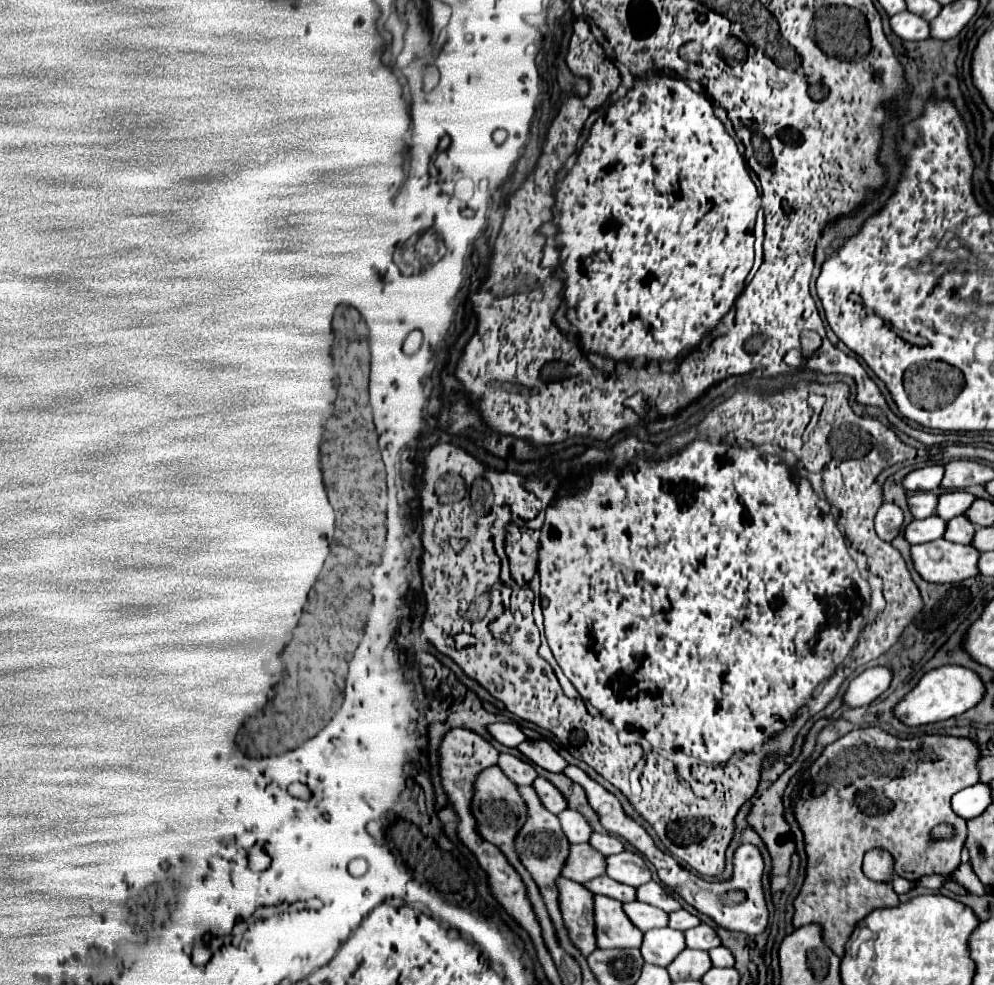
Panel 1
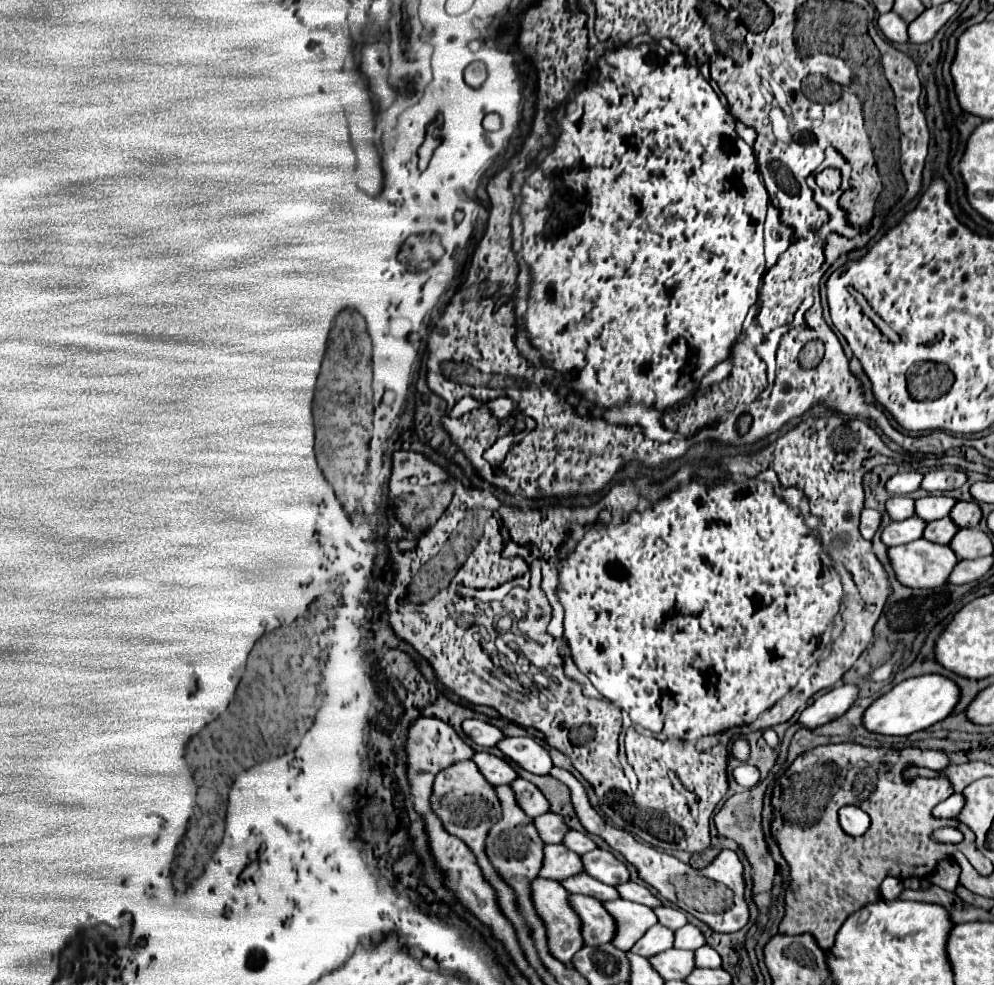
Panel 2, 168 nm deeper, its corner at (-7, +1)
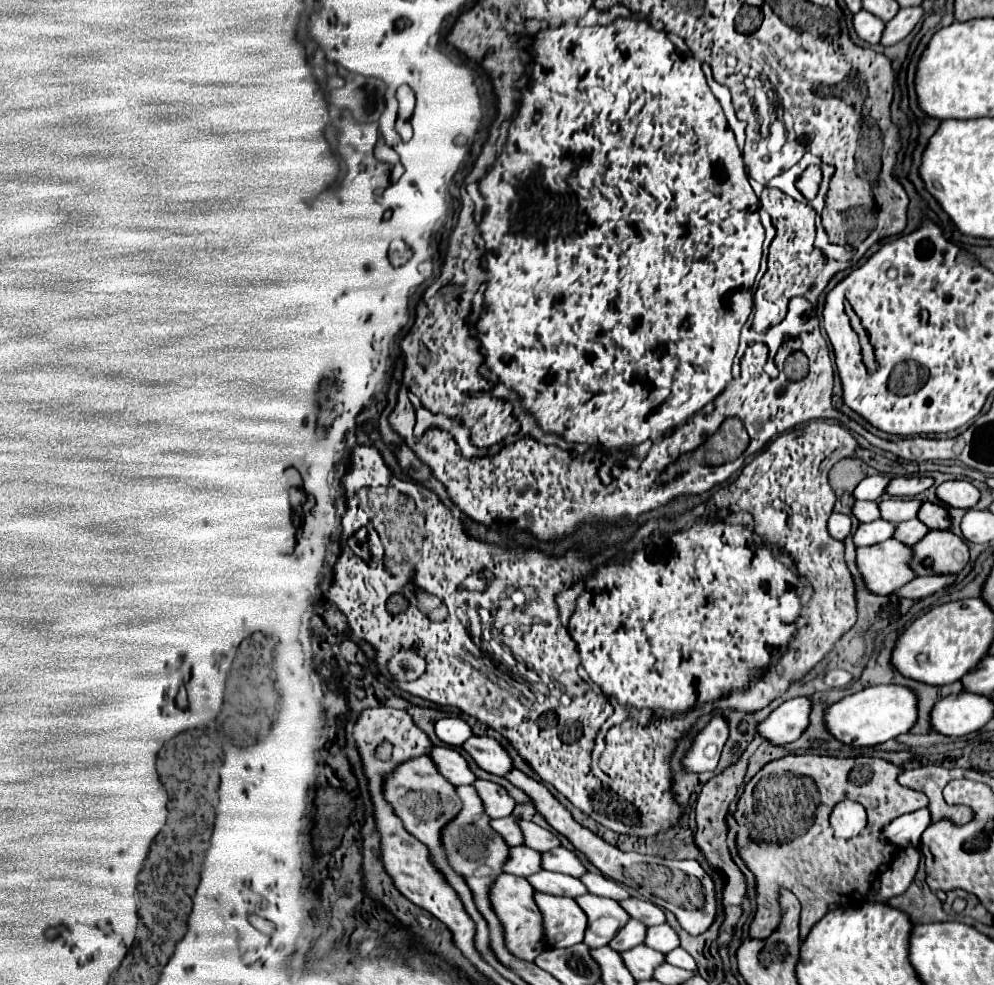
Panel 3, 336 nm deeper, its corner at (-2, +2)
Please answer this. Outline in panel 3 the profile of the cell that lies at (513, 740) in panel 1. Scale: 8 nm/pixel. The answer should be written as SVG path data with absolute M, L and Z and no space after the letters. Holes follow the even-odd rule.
M447 717L447 719L439 719L435 723L435 735L447 743L449 747L459 747L463 745L473 733L471 733L471 727L463 721L463 719L453 719L453 717Z

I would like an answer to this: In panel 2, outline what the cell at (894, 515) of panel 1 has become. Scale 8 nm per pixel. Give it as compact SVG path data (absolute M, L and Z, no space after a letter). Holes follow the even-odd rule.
M862 510L862 520L860 520L860 532L866 540L872 540L874 534L880 530L882 524L882 514L878 510Z

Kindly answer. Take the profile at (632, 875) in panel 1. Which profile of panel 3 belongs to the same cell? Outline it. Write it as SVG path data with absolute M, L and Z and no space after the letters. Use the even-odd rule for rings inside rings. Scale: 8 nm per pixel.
M555 847L547 853L541 853L541 869L565 873L571 877L581 877L583 873L587 873L587 869L585 869L583 861L577 857L577 853L563 849L563 847Z

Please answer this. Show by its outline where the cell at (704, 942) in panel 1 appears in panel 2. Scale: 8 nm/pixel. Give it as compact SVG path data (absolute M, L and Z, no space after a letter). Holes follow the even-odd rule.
M686 924L680 930L674 932L674 948L684 948L684 950L698 950L700 946L706 944L706 938L700 928Z

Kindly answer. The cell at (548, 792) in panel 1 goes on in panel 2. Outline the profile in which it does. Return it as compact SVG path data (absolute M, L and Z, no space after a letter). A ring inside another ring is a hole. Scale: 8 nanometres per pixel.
M518 778L518 780L512 782L510 786L514 788L516 800L518 800L518 804L522 806L522 810L524 810L526 814L530 814L532 818L550 812L550 804L548 804L546 796L544 796L544 794L540 792L540 788L534 786L532 782L528 782L528 780L524 780L524 778Z

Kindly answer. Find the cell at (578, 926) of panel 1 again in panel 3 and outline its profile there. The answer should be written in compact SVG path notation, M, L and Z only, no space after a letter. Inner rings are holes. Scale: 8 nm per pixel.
M499 875L491 883L489 901L491 901L491 909L495 911L495 915L499 917L501 925L503 925L507 951L511 951L515 957L521 957L523 961L533 961L539 955L539 951L545 947L541 913L537 911L537 905L533 901L533 887L523 877Z

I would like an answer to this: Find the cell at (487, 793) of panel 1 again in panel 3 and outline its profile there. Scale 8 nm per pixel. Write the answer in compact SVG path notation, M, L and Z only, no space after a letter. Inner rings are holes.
M413 757L403 765L397 765L383 781L383 797L393 807L393 813L403 821L407 833L411 833L417 841L431 845L433 851L441 849L439 829L447 821L451 821L453 813L461 809L459 799L455 795L455 787L447 783L435 769L429 757Z

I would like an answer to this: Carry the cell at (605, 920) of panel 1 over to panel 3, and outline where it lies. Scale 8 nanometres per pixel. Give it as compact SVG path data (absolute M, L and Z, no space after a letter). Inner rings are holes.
M535 891L535 905L539 905L549 947L571 947L583 941L587 917L575 901Z

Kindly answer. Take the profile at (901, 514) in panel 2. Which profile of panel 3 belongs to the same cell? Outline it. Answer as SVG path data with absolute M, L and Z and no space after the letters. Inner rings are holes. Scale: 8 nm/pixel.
M855 501L853 509L851 509L851 515L853 515L857 521L863 521L863 523L879 519L877 501Z

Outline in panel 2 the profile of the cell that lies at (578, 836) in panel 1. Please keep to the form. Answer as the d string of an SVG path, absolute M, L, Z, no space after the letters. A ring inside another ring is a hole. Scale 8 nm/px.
M548 812L548 814L542 814L540 818L534 818L534 822L538 824L536 828L546 842L562 842L564 832L570 830L570 826L566 824L566 818L562 814L554 814L554 812Z

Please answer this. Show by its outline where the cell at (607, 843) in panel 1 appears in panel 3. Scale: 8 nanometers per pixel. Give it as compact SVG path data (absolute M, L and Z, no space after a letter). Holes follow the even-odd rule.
M519 819L517 825L519 825L521 833L523 833L523 845L527 845L527 847L539 851L539 853L543 853L547 849L555 849L559 845L559 841L557 841L557 837L553 833L549 833L547 829L543 829L543 827L539 827L539 825L531 823L531 821Z

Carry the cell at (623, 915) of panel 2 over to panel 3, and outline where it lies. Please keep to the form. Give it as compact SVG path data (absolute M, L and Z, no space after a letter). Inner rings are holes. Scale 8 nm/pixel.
M587 893L575 897L575 903L579 903L583 913L587 913L587 933L583 937L583 943L587 947L607 945L629 919L629 915L613 899Z

